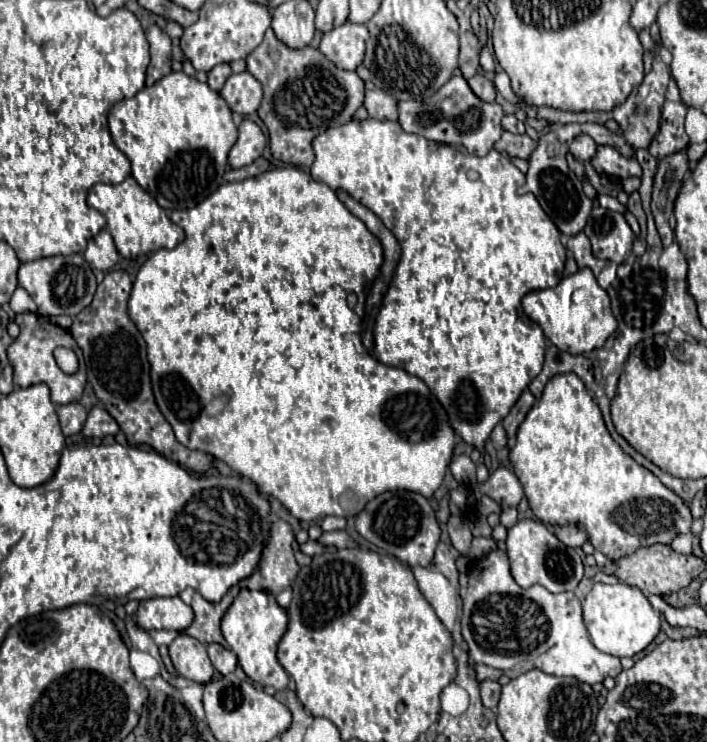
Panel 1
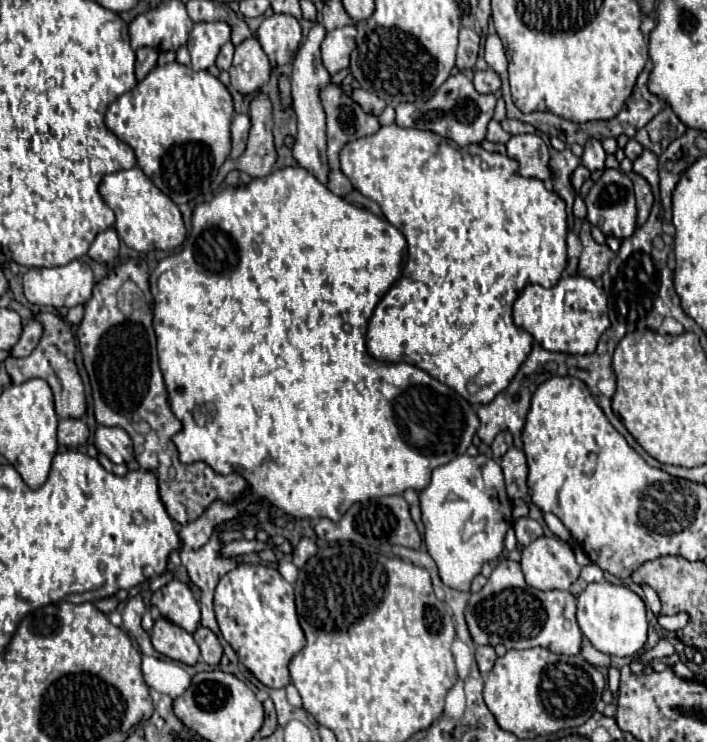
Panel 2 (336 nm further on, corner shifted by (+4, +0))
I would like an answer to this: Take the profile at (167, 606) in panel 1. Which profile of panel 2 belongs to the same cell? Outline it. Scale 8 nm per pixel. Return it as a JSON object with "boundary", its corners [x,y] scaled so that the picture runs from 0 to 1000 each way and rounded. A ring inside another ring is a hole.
{"boundary":[[[243,780],[238,788],[223,794],[215,802],[212,815],[223,818],[232,834],[266,853],[274,853],[283,840],[283,813],[274,807],[272,794],[252,780]]]}

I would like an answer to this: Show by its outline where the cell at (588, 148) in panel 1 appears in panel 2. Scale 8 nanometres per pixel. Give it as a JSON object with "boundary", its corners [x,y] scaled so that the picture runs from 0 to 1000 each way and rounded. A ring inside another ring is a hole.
{"boundary":[[[846,187],[829,190],[826,206],[823,206],[823,212],[820,212],[820,220],[823,220],[832,230],[846,230],[846,228],[851,230],[851,228],[854,228],[854,214],[857,214],[857,206],[854,206],[849,190],[846,190]]]}

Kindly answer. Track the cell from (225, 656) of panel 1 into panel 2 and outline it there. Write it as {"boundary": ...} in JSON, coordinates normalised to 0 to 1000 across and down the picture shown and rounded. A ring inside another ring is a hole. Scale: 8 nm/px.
{"boundary":[[[280,845],[277,853],[274,853],[274,861],[286,877],[286,888],[294,894],[294,896],[308,896],[311,888],[314,888],[314,869],[308,864],[308,858],[291,848],[291,845]]]}

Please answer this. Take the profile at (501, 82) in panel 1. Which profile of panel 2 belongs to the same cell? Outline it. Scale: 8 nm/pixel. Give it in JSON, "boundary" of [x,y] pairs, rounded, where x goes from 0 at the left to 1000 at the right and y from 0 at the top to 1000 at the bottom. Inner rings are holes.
{"boundary":[[[704,50],[699,53],[687,53],[687,74],[685,74],[687,85],[704,98],[710,101],[719,90],[719,82],[716,82],[716,74],[713,74],[713,66],[710,66],[710,58]]]}

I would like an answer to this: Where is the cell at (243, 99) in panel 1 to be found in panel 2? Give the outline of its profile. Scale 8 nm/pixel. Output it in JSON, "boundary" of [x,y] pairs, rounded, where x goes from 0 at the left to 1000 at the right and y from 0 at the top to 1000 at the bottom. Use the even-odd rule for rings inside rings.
{"boundary":[[[359,50],[334,63],[331,85],[325,90],[325,112],[339,128],[365,125],[365,120],[379,109],[382,98],[385,88]]]}

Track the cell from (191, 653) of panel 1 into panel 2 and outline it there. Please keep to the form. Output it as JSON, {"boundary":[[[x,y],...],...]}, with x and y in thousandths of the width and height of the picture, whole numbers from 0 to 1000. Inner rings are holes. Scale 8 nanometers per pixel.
{"boundary":[[[226,832],[215,845],[215,869],[223,880],[255,891],[260,896],[277,896],[283,888],[283,875],[269,853]]]}

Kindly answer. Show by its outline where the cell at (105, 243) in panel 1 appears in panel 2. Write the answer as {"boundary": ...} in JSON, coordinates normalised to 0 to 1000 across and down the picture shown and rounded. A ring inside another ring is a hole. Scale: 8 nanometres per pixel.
{"boundary":[[[156,306],[136,317],[133,327],[124,336],[124,346],[139,354],[156,354],[167,346],[167,336],[170,336],[170,325],[167,325],[164,309]]]}

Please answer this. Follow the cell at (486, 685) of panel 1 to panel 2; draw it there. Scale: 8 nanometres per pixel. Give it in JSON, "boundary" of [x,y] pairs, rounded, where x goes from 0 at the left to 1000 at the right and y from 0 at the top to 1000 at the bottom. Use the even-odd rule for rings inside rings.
{"boundary":[[[690,869],[673,872],[673,894],[676,894],[676,902],[682,910],[693,907],[693,902],[699,899],[699,891],[702,891],[702,880],[696,872],[690,872]]]}

